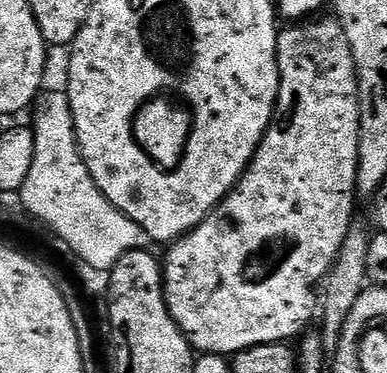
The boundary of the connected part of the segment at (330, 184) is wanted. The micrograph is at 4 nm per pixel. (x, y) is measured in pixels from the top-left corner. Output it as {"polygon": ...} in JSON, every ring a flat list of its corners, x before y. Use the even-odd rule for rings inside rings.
{"polygon":[[334,16,320,17,318,20,303,20,291,24,279,35,277,44,277,64,279,65,279,95,275,101,275,117,271,126,265,132,261,144,255,150,251,162,245,172,239,177,238,184,223,197,215,211,200,224,192,228,177,242,170,243,167,259,162,259,163,295,167,301,173,320,181,328,192,347,199,354,221,354,233,356,242,350,248,350,261,344,287,342,291,338,298,339,308,329,311,321,316,321,317,307,321,298,317,287,327,274,327,269,333,264,349,228,353,225,351,218,355,214,357,195,357,168,359,167,359,81,353,64,353,52,349,52,349,40,345,40,345,28,341,28]]}

